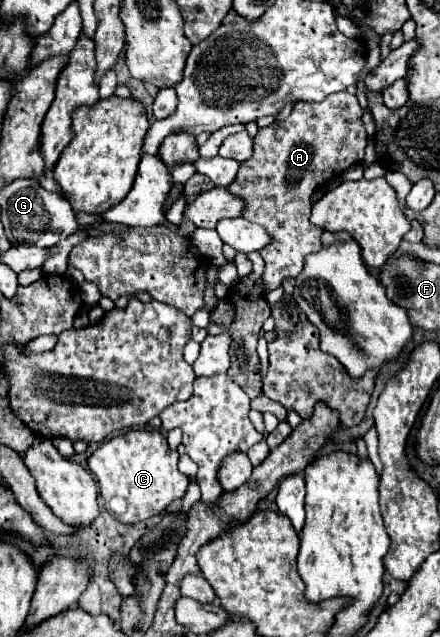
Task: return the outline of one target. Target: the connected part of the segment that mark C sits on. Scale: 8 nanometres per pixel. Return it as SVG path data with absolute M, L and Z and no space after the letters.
M129 431L99 445L89 457L87 467L97 477L105 509L121 523L137 523L155 517L187 491L189 479L177 469L179 453L167 447L159 431Z

